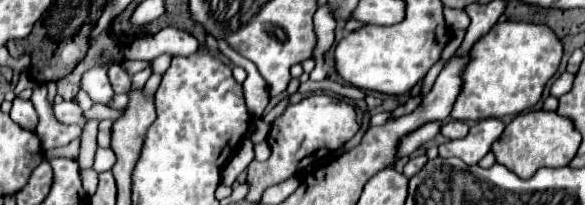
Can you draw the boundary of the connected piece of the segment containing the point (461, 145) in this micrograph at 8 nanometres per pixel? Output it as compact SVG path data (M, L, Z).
M485 119L471 127L469 135L457 141L447 141L439 145L441 157L459 157L467 165L475 165L485 153L489 153L491 145L501 137L505 123L501 119Z

